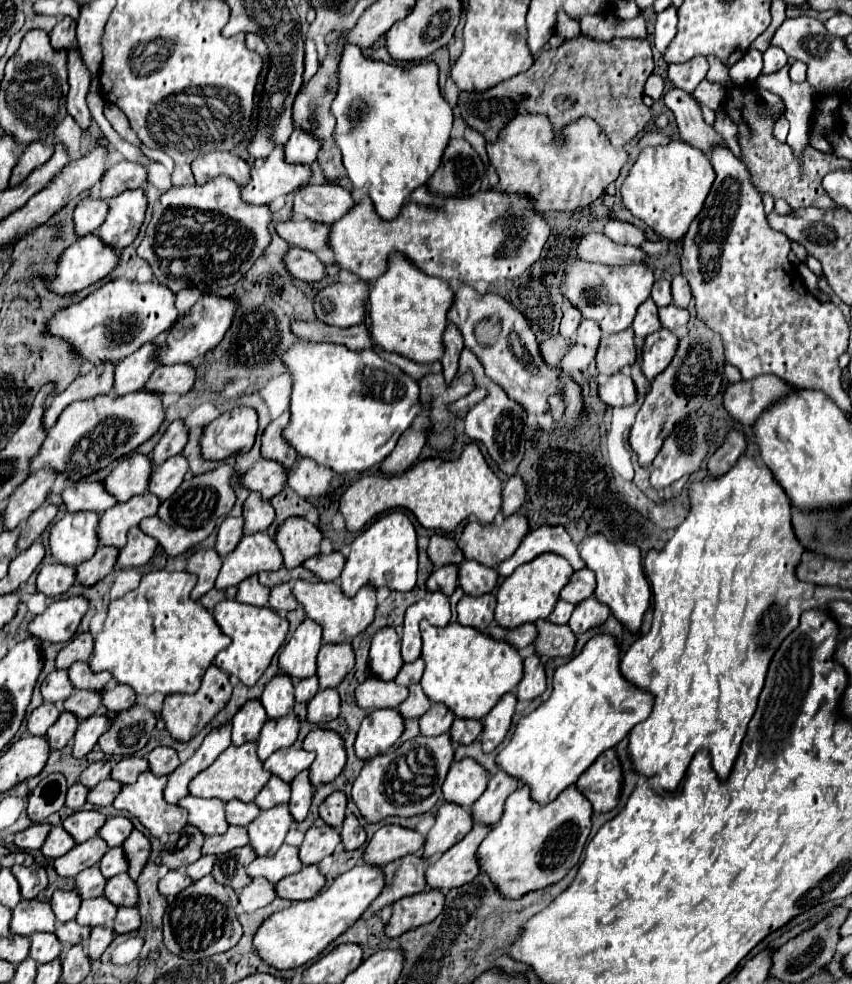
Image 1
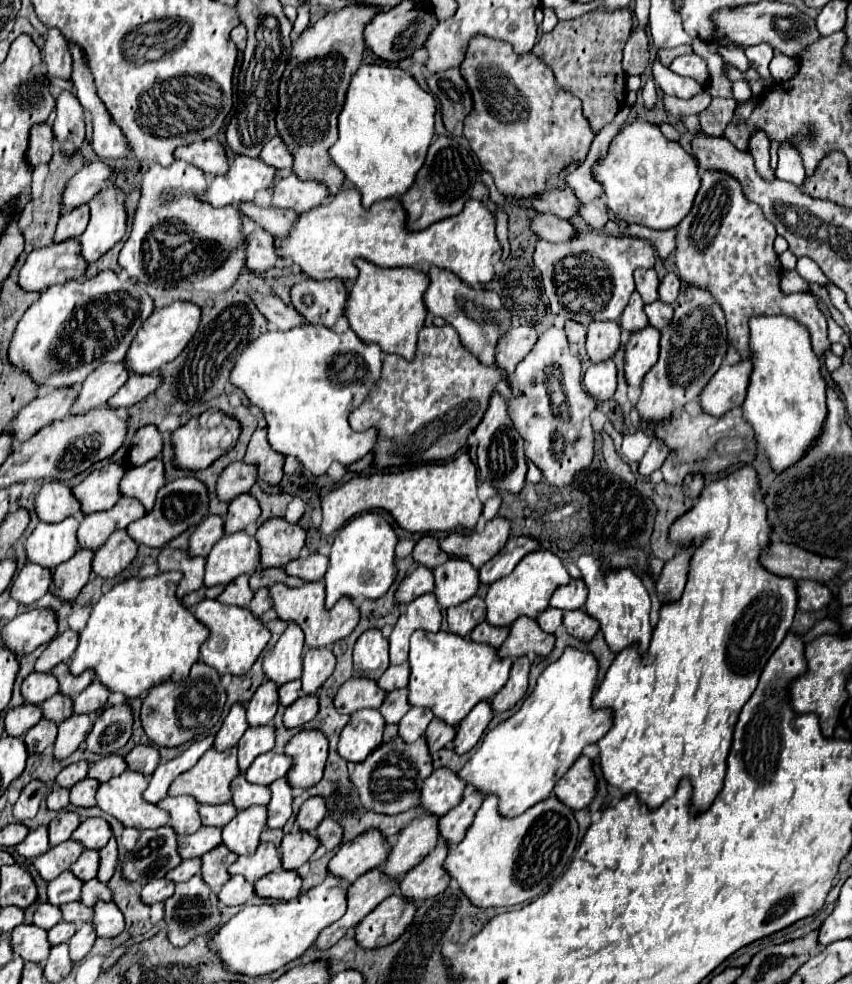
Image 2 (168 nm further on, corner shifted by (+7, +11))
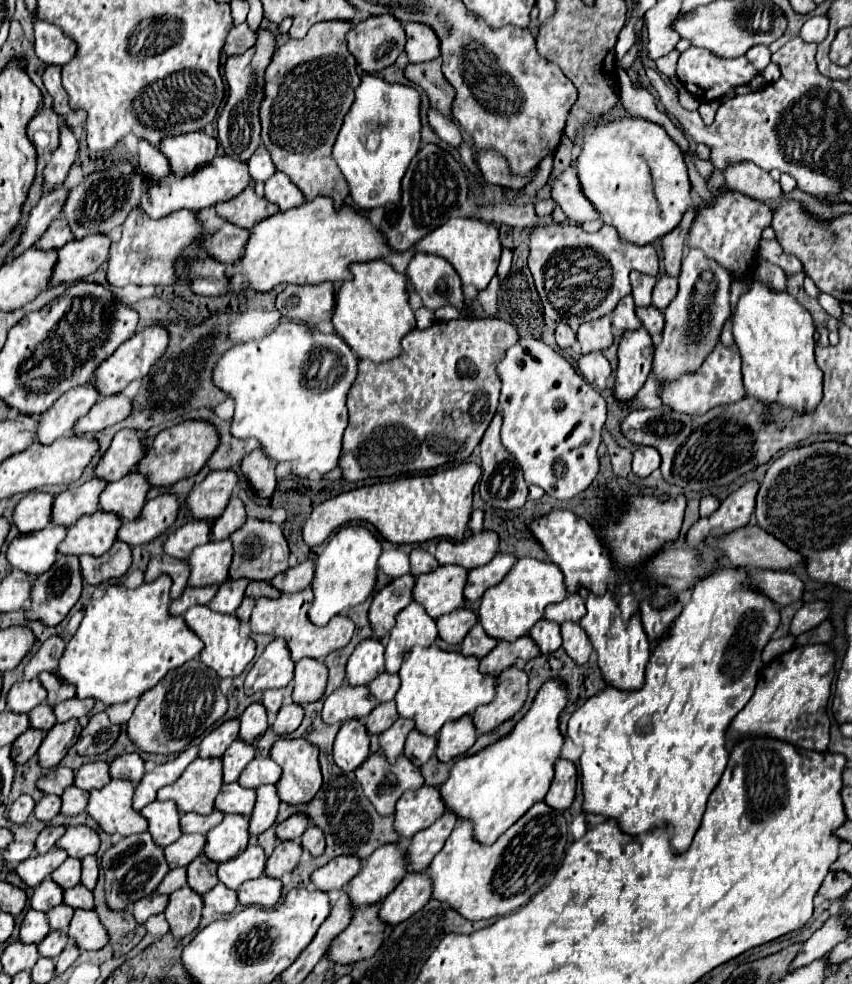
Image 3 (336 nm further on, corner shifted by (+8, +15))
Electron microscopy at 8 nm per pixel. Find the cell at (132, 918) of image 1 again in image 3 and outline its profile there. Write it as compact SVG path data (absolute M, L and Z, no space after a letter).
M75 910L69 924L69 936L81 950L99 950L109 942L109 932L101 928L97 910Z

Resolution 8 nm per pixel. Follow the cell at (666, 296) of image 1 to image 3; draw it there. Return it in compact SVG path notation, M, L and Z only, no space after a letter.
M633 272L631 286L633 286L633 298L637 306L649 306L651 304L651 292L655 286L655 276L645 276L641 272Z

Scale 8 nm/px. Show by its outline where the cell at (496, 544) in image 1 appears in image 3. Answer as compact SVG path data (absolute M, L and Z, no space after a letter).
M481 530L479 534L473 534L463 542L441 540L437 544L435 558L439 560L439 564L461 564L463 568L473 570L477 566L491 562L497 550L499 550L497 532Z

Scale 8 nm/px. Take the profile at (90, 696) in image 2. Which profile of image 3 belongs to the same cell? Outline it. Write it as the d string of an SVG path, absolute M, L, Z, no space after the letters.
M69 698L61 704L55 706L55 716L57 722L67 722L71 718L83 718L93 710L95 700L77 700L77 698Z

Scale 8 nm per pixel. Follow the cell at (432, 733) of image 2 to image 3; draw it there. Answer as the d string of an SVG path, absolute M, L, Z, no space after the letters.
M411 732L409 736L407 736L407 742L405 742L405 756L409 756L411 758L411 754L413 754L413 762L415 764L425 764L433 754L435 754L435 746L437 744L437 740L435 740L435 736L421 736L421 732Z

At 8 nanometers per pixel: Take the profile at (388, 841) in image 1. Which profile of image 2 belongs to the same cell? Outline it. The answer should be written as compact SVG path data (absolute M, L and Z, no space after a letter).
M366 832L366 836L358 836L358 840L340 846L336 856L328 862L328 874L352 884L358 876L382 866L386 856L386 840L378 836L378 832Z

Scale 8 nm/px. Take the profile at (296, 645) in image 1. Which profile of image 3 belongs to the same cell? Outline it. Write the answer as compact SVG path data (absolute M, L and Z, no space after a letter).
M275 638L249 670L245 692L253 694L257 690L285 688L293 680L293 668L295 662L289 656L289 648L285 648L285 640Z

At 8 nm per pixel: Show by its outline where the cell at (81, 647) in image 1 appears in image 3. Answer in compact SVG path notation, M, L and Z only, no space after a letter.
M51 636L47 638L41 648L37 650L37 654L29 660L29 664L25 666L25 678L31 680L31 678L37 678L43 670L47 672L55 672L57 670L57 664L61 660L65 652L65 640L61 636Z

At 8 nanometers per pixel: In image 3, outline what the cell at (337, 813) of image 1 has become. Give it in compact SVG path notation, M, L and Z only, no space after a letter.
M293 814L293 816L289 816L285 822L281 822L277 826L277 836L281 840L297 840L297 838L301 838L301 834L305 832L307 826L309 826L309 822L305 820L305 816Z

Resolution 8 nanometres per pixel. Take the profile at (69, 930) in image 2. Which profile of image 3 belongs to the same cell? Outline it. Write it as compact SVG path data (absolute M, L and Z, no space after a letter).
M49 932L49 936L45 936L45 940L39 942L39 954L41 956L49 956L49 958L55 958L59 956L59 952L67 946L69 942L69 936L65 936L65 932Z

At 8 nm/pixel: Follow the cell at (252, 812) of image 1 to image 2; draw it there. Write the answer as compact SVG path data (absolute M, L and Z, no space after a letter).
M228 802L222 806L200 806L198 814L202 818L202 826L216 826L222 828L236 816L236 808Z

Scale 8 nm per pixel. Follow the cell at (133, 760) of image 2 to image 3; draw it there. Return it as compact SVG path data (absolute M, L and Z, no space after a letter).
M123 754L111 762L111 778L129 778L135 784L143 778L143 758L139 754Z

